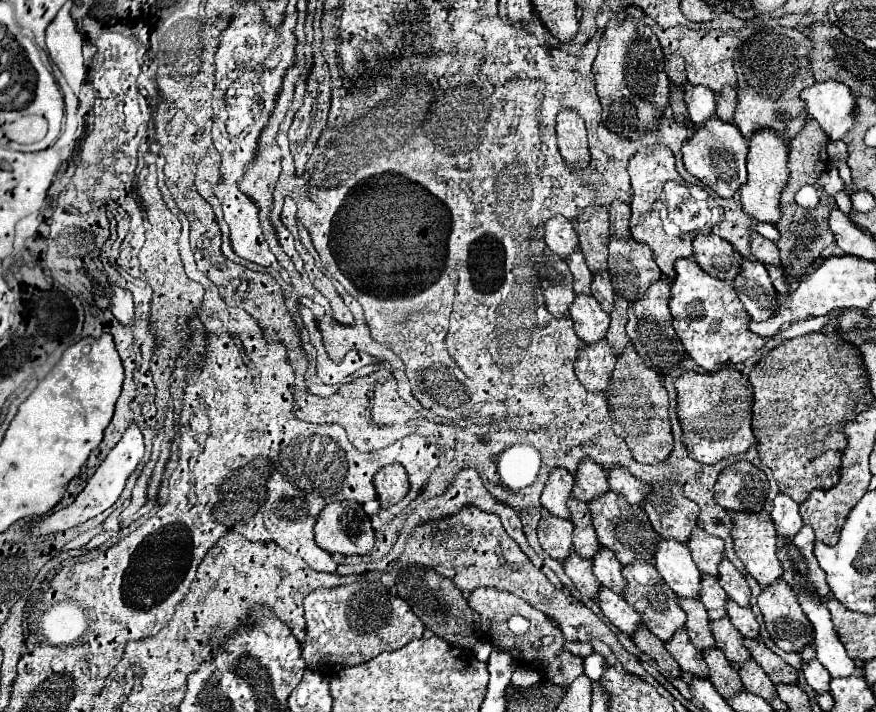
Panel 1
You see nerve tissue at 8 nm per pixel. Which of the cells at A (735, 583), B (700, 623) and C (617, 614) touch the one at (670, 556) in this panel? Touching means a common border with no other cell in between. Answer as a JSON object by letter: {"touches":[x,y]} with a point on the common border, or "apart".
{"A":"apart","B":{"touches":[688,597]},"C":"apart"}

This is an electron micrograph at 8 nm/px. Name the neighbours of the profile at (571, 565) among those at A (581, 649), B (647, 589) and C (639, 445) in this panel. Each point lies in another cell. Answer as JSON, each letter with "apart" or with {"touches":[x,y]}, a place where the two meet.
{"A":"apart","B":"apart","C":"apart"}

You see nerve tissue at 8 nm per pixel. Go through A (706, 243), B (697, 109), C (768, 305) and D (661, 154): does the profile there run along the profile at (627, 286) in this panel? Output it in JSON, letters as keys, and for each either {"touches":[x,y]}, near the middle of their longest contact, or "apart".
{"A":"apart","B":"apart","C":"apart","D":{"touches":[650,251]}}

